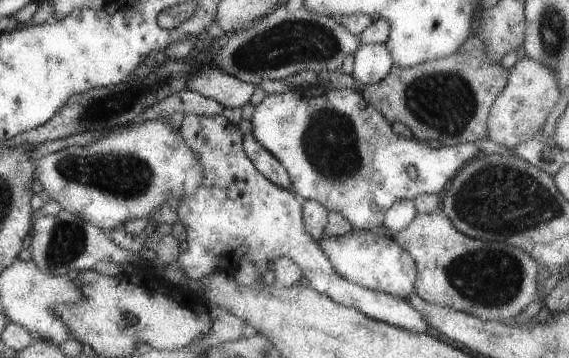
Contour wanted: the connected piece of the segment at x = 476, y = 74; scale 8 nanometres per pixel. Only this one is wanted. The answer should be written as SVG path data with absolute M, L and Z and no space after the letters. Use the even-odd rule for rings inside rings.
M477 36L469 37L460 51L455 51L448 57L425 61L408 67L395 65L389 75L381 82L369 84L365 87L355 87L355 81L351 75L345 75L339 71L325 71L319 73L320 84L326 87L343 87L355 89L361 96L381 111L381 115L393 124L403 123L411 128L413 135L418 141L436 141L443 146L455 146L463 143L477 142L487 138L487 119L497 95L503 91L507 84L509 73L507 65L489 63L485 55L485 43Z

